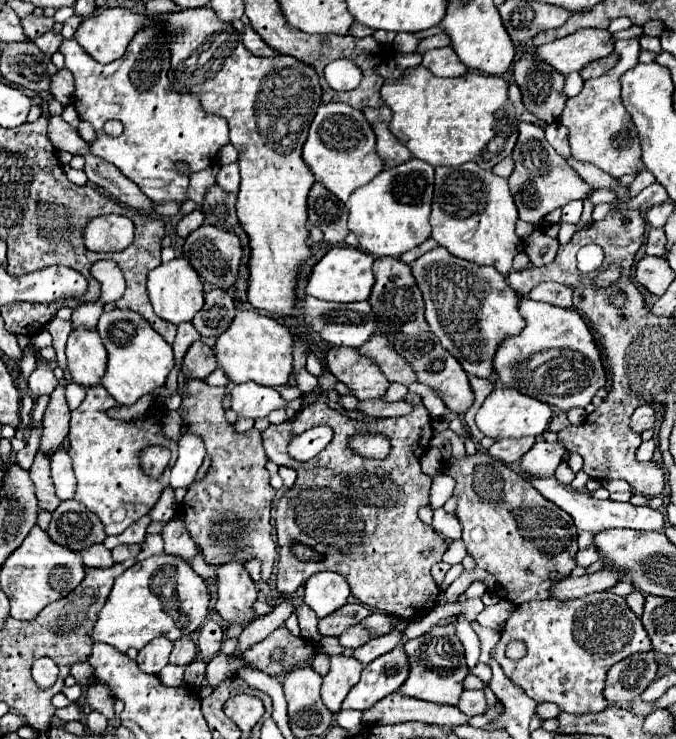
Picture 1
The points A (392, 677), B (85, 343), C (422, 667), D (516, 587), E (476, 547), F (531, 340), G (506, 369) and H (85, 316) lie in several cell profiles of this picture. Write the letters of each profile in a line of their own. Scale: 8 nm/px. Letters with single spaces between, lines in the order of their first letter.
A
B
C
D E
F G
H

